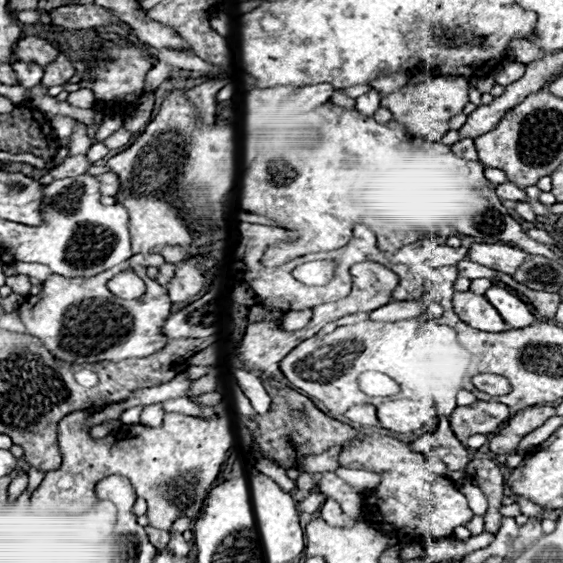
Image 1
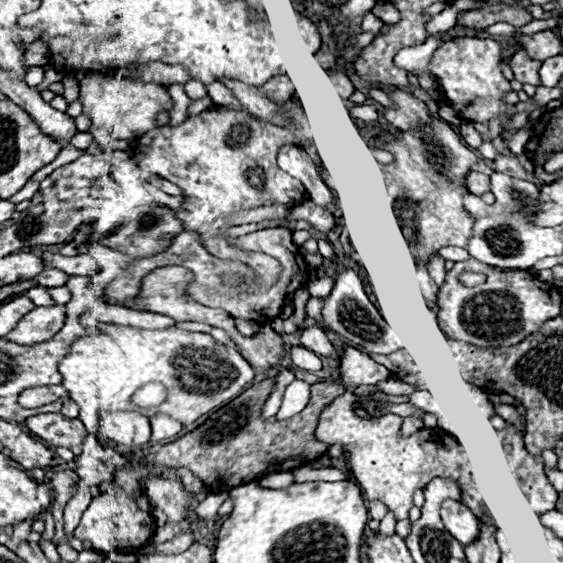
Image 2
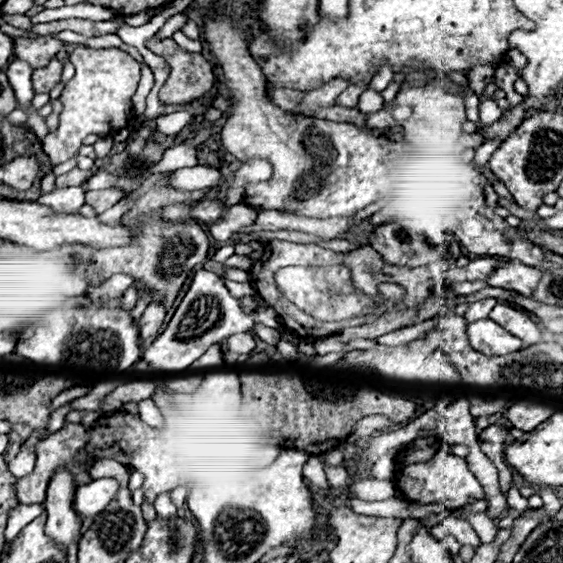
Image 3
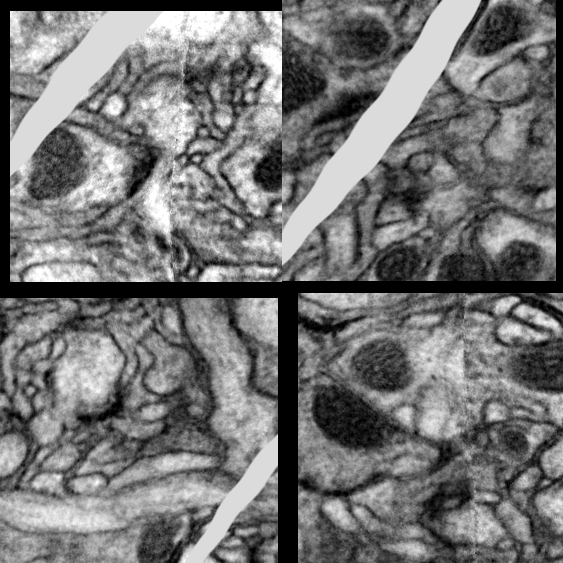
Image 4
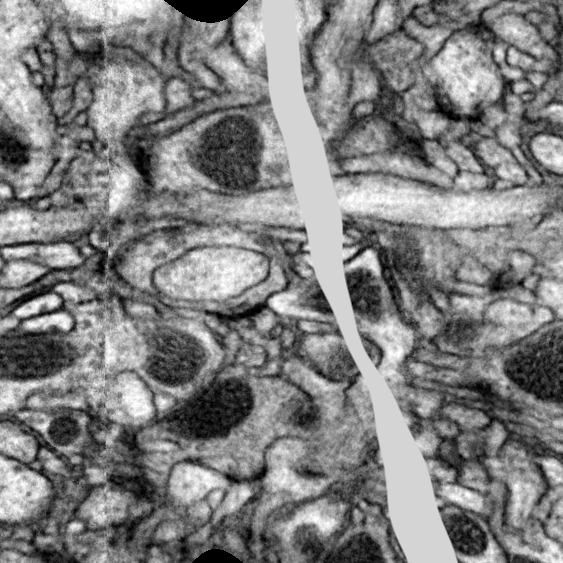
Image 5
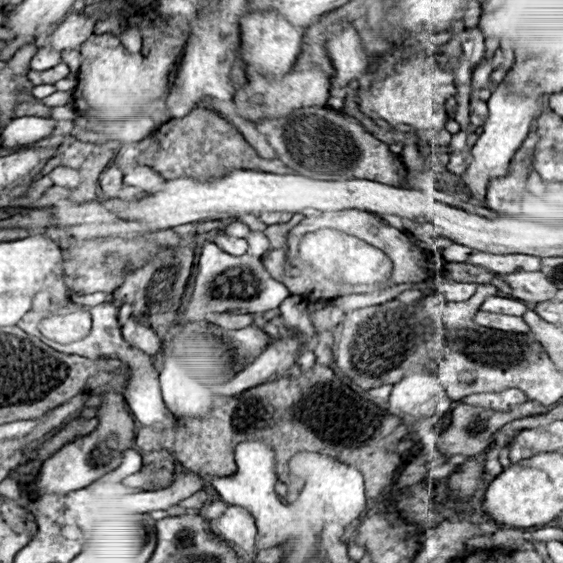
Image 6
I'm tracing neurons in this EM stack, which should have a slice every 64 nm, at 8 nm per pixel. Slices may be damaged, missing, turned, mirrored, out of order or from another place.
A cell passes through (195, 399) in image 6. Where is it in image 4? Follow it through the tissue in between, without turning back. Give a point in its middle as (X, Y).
(508, 26)

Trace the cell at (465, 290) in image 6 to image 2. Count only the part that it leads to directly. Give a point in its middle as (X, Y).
(37, 295)

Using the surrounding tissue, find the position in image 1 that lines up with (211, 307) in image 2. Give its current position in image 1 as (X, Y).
(335, 300)

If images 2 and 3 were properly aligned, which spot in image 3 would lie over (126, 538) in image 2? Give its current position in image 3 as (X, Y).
(425, 495)

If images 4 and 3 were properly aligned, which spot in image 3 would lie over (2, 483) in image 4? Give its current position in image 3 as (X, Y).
(21, 197)

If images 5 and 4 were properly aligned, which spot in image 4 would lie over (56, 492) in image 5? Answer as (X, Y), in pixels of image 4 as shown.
(524, 510)

